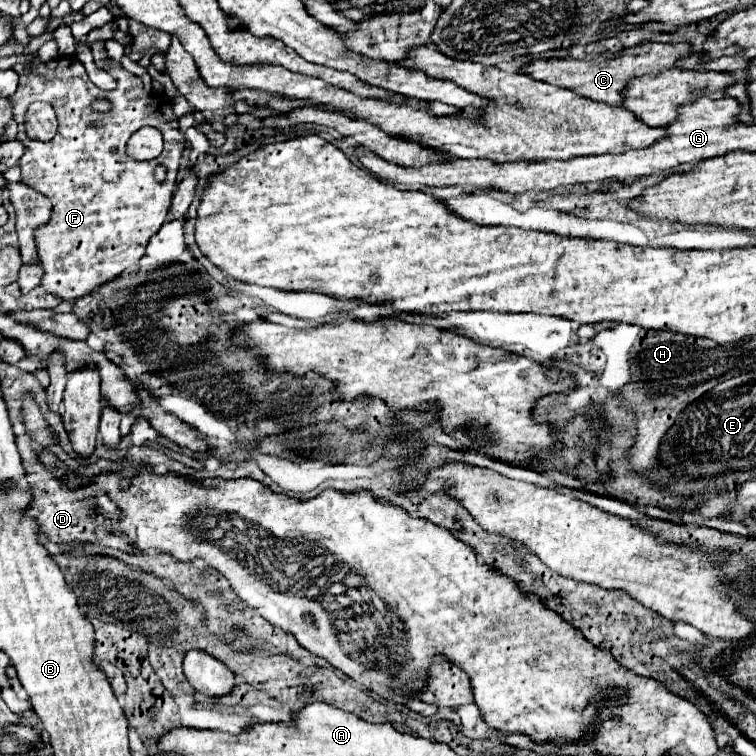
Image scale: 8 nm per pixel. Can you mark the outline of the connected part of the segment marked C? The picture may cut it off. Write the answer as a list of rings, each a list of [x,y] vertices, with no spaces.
[[[644,43],[632,49],[626,49],[612,59],[590,59],[590,61],[580,61],[574,57],[564,57],[564,59],[532,59],[530,63],[522,65],[522,71],[528,73],[530,77],[538,81],[546,81],[550,85],[574,89],[576,95],[582,95],[592,101],[602,101],[606,105],[622,105],[624,103],[624,91],[628,83],[636,77],[650,75],[660,69],[670,69],[678,63],[678,59],[686,59],[692,55],[692,45],[690,43]]]

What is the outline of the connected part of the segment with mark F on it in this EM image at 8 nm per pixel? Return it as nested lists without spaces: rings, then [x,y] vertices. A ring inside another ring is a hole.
[[[94,41],[90,45],[94,63],[100,69],[114,71],[118,87],[112,91],[98,89],[86,75],[84,65],[78,59],[52,59],[38,69],[30,69],[28,75],[20,75],[20,85],[18,91],[12,95],[14,101],[14,119],[18,123],[18,139],[24,143],[26,151],[20,159],[20,169],[22,169],[22,183],[30,185],[32,189],[44,193],[52,201],[52,217],[50,221],[36,231],[36,251],[38,259],[44,267],[44,277],[42,277],[42,287],[52,293],[66,299],[76,299],[86,293],[90,293],[96,285],[118,277],[126,269],[134,267],[138,259],[144,255],[144,249],[150,241],[150,237],[162,227],[166,221],[168,209],[170,209],[170,199],[172,199],[172,189],[176,187],[176,173],[178,173],[178,163],[186,147],[184,135],[178,131],[178,117],[172,113],[172,101],[168,97],[156,97],[148,95],[142,89],[140,77],[134,73],[128,73],[122,69],[120,63],[108,63],[106,61],[106,49],[104,41]],[[92,99],[108,99],[112,103],[110,113],[96,113],[90,109]],[[32,101],[52,101],[52,107],[58,117],[58,131],[54,139],[50,141],[34,141],[26,135],[26,125],[24,125],[24,113]],[[150,125],[162,131],[164,135],[164,151],[160,157],[152,161],[136,161],[126,155],[126,141],[134,131],[140,127]],[[156,165],[164,165],[168,171],[166,181],[158,183],[152,175]]]

